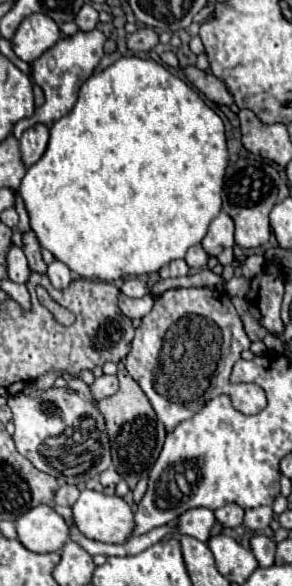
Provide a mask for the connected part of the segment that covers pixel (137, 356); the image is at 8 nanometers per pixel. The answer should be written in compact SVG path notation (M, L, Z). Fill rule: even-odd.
M209 287L169 289L155 299L155 307L149 315L141 319L137 333L141 333L143 337L133 339L133 347L125 359L125 367L129 369L129 375L139 383L143 393L149 397L159 421L165 425L167 431L171 431L175 429L177 423L193 417L199 409L203 409L205 401L221 393L229 393L231 369L241 357L241 351L249 349L251 341L225 291L209 289Z

